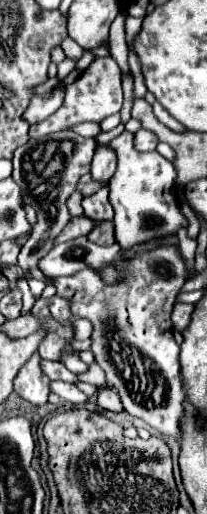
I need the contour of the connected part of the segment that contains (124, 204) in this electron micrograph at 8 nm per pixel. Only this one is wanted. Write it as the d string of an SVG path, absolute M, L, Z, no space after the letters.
M123 132L113 138L111 146L117 154L117 172L109 180L109 198L115 210L115 238L117 244L127 250L135 244L177 232L179 226L187 226L185 216L179 210L175 198L175 168L159 152L137 152L133 148L133 134Z

